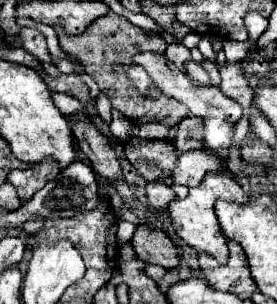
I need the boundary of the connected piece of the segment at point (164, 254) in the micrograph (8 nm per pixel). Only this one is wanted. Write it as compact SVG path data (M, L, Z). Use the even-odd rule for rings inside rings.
M144 223L136 225L130 243L144 263L156 263L162 265L164 269L172 269L178 265L178 251L174 243L164 231L156 227L148 227Z

